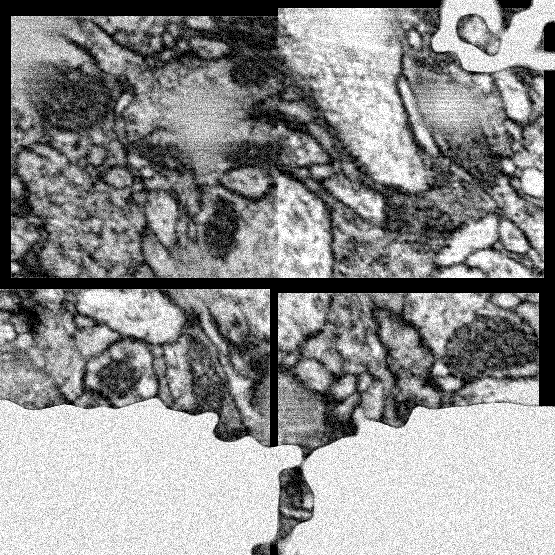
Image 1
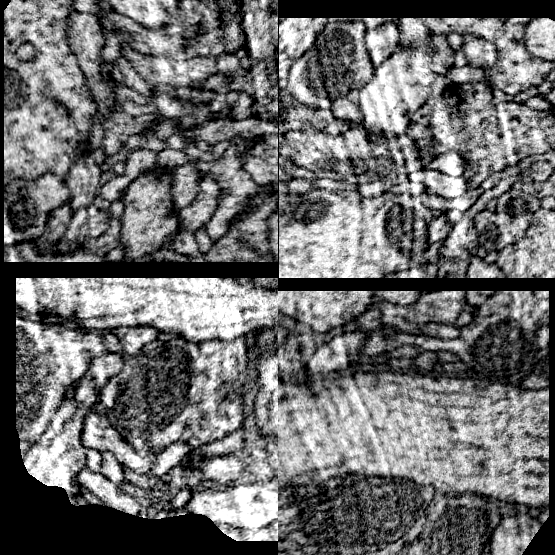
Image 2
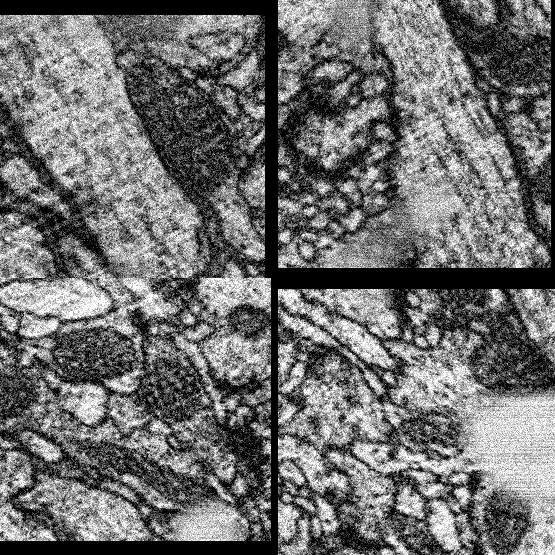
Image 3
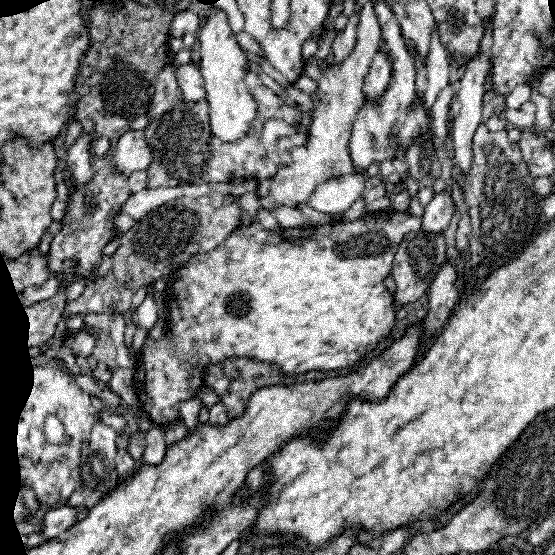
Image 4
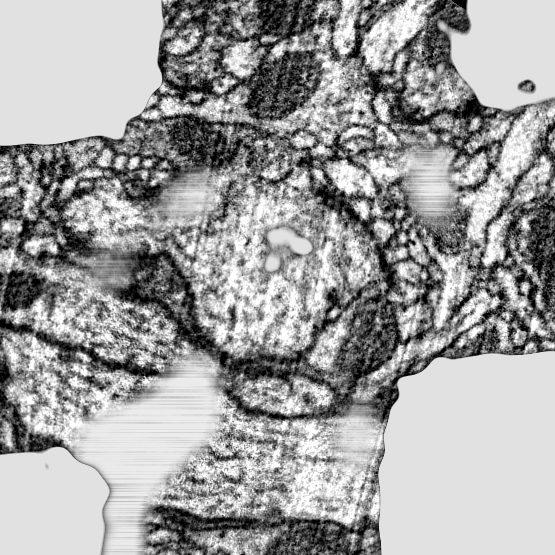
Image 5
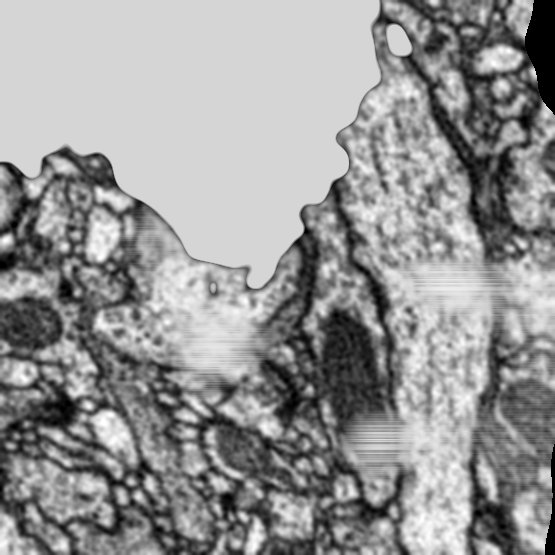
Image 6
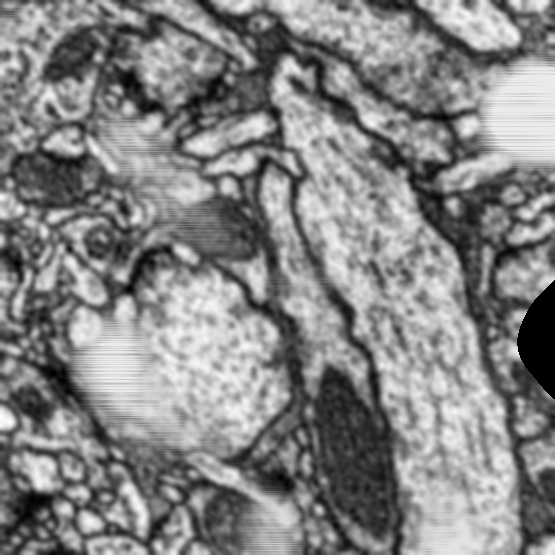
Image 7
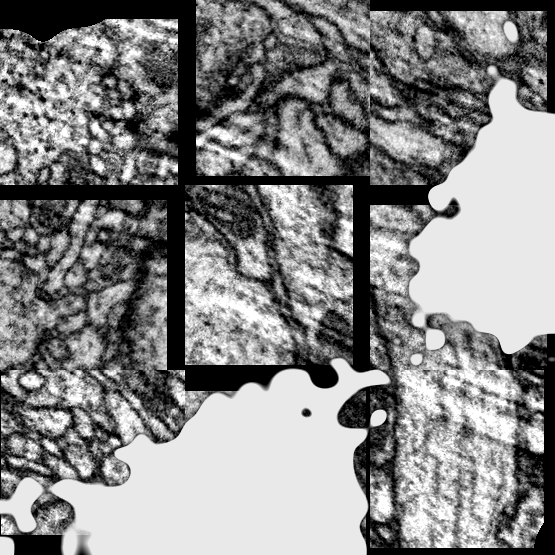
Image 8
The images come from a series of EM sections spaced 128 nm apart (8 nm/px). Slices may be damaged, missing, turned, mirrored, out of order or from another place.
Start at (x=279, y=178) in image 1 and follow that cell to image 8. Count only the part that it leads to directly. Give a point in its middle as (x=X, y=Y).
(x=219, y=336)

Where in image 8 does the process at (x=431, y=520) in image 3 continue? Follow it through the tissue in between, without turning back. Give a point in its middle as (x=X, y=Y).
(x=86, y=348)

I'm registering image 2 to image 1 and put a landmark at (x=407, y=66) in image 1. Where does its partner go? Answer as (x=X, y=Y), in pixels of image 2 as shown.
(x=428, y=485)

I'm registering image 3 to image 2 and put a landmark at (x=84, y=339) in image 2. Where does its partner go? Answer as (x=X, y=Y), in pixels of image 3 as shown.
(x=509, y=133)

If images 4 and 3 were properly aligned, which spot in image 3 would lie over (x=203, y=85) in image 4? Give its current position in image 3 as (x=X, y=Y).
(x=32, y=317)

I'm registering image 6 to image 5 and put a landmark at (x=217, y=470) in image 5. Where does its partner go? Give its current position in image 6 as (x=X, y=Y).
(x=417, y=187)

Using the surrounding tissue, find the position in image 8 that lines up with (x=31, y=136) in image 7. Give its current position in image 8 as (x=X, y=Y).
(x=45, y=151)

